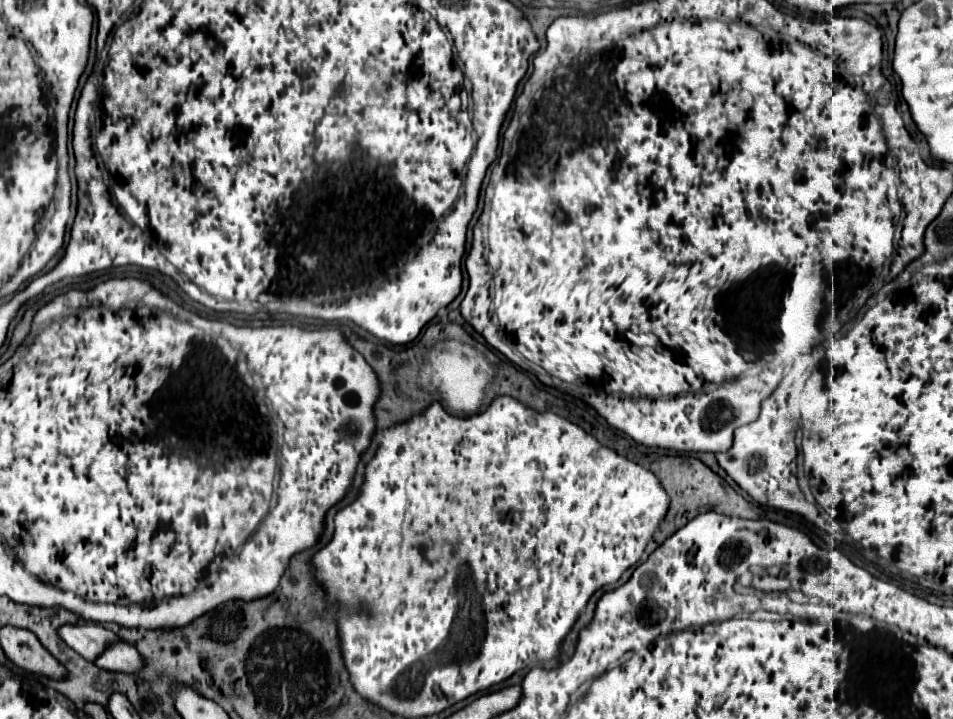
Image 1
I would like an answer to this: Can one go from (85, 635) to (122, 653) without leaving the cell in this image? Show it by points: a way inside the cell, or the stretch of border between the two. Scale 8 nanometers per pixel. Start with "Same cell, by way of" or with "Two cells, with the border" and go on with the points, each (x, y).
Two cells, with the border (95, 663), (95, 661), (101, 656), (101, 653), (105, 652), (105, 649), (112, 647), (112, 644), (123, 641)

